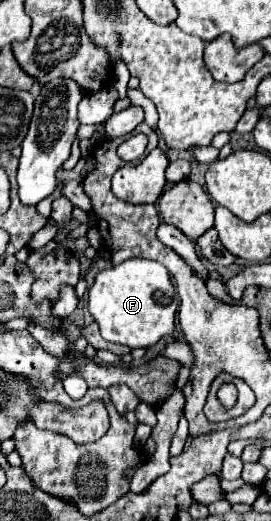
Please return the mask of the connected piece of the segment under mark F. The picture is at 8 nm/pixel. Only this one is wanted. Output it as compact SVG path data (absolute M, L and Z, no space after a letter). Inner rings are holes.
M128 259L98 273L88 291L88 311L100 325L106 341L128 347L152 347L164 335L174 333L178 295L164 265L148 259Z

